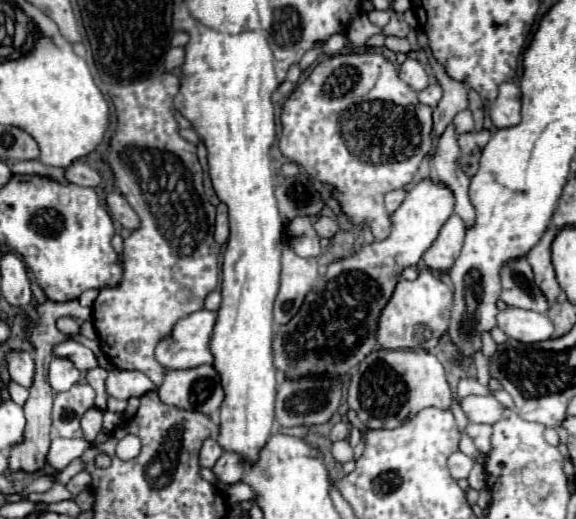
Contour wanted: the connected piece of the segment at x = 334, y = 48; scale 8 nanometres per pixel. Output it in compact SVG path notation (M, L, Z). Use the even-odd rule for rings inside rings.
M332 35L322 47L322 55L338 55L344 49L344 41L344 35Z

